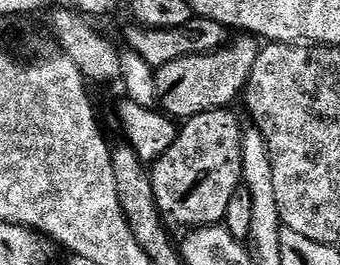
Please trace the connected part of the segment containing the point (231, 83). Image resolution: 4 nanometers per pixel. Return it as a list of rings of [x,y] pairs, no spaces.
[[[238,36],[211,54],[193,54],[157,67],[156,94],[160,102],[162,98],[161,109],[175,120],[185,120],[200,112],[229,107],[237,98],[239,101],[252,76],[259,49],[259,39]]]

